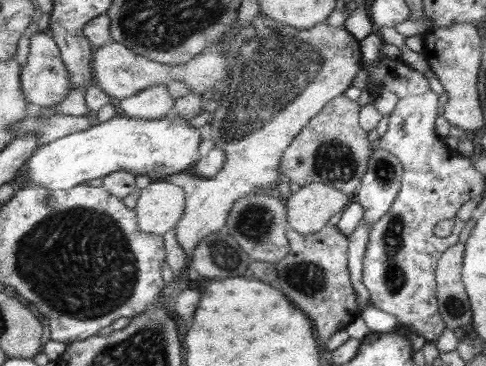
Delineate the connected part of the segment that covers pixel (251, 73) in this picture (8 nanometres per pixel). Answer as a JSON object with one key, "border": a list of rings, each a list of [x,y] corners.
{"border":[[[279,21],[277,24],[279,26],[275,28],[265,27],[260,23],[255,25],[255,36],[239,47],[231,64],[231,75],[218,98],[218,106],[213,112],[213,121],[210,122],[211,140],[215,147],[225,153],[223,168],[214,178],[205,179],[195,173],[175,173],[165,179],[166,182],[179,186],[185,193],[186,208],[175,226],[175,233],[187,257],[192,257],[197,244],[207,235],[225,229],[232,205],[238,199],[272,191],[280,183],[279,169],[284,150],[327,102],[352,86],[353,79],[363,66],[360,41],[345,29],[345,25],[321,23],[312,29],[298,29]]]}

